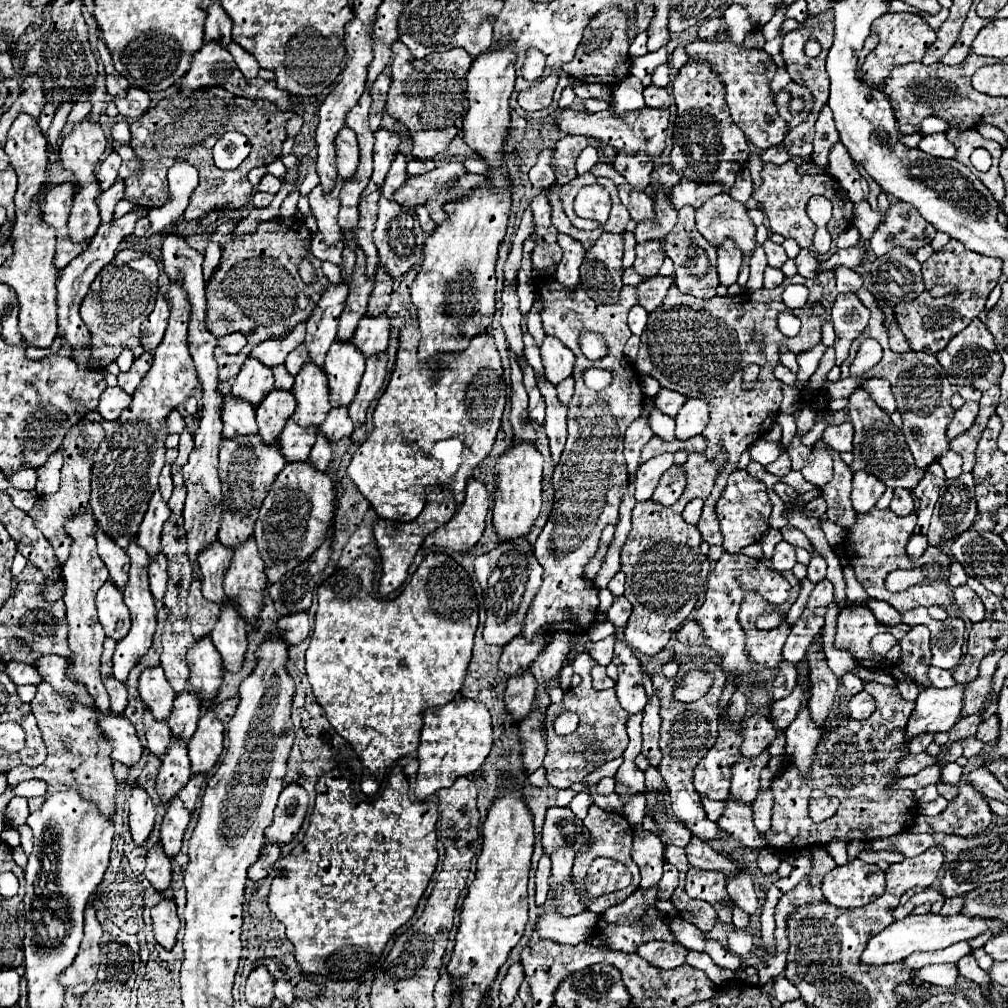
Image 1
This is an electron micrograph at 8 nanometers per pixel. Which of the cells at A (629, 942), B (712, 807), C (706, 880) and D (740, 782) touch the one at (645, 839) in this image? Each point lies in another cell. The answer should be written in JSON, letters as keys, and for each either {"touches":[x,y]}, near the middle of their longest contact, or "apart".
{"A":{"touches":[647,888]},"B":"apart","C":"apart","D":"apart"}

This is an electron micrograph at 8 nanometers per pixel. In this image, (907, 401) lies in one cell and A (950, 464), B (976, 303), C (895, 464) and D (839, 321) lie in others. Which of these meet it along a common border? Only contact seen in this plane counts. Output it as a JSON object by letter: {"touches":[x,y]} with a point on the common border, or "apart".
{"A":{"touches":[943,454]},"B":{"touches":[922,352]},"C":{"touches":[910,450]},"D":{"touches":[869,315]}}

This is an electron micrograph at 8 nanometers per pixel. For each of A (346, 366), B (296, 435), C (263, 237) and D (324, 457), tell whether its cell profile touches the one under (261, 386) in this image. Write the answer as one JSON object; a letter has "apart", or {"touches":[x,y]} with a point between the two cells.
{"A":"apart","B":"apart","C":{"touches":[241,367]},"D":"apart"}

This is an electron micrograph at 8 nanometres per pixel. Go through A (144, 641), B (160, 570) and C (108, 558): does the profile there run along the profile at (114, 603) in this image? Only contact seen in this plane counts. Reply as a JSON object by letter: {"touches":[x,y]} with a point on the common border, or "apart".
{"A":{"touches":[129,616]},"B":"apart","C":{"touches":[115,584]}}

